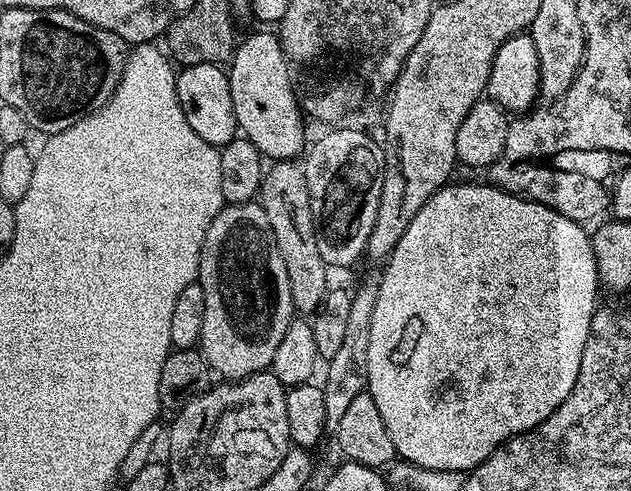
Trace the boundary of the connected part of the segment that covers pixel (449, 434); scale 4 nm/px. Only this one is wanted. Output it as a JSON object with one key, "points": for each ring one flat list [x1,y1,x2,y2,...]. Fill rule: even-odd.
{"points":[[487,181,456,182,441,187,433,193,430,201,426,201,426,205,422,205,422,209,418,209,406,233,402,233,402,241,394,245,392,254,383,264,385,267,380,275,378,301,374,305,374,321,370,321,366,394,374,397,378,414,390,432,390,441,394,441,394,449,403,462,426,469,454,469,467,473,486,461,486,457,490,457,490,453,494,453,494,449,501,447,507,439,542,425,542,421,546,421,546,417,550,417,550,413,554,413,554,409,558,409,558,405,570,397,570,389,574,389,574,381,578,381,578,365,582,365,582,349,586,349,590,321,598,306,596,287,600,282,592,235,584,232,585,224,562,217,562,213,558,213,554,207,523,199,521,195,512,195]]}

